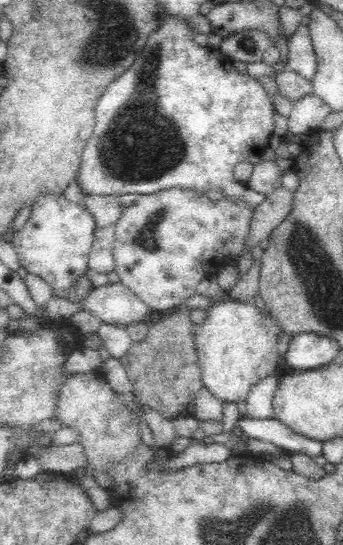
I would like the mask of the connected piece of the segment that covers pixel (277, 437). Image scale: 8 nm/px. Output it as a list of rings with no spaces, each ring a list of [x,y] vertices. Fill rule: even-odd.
[[[241,414],[237,425],[249,438],[269,441],[269,443],[287,449],[287,451],[293,451],[293,453],[304,453],[312,458],[319,457],[323,453],[324,441],[305,437],[275,418],[253,419]]]

